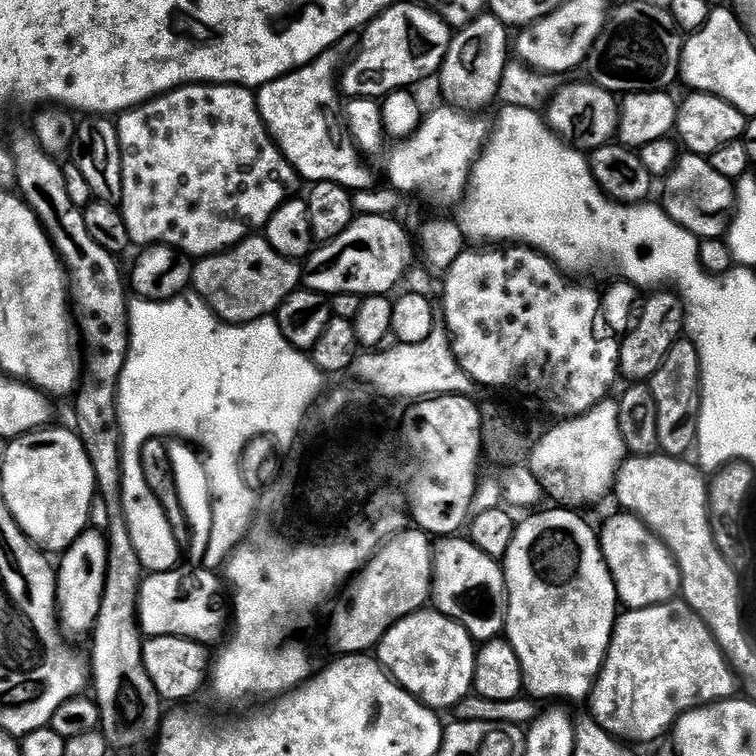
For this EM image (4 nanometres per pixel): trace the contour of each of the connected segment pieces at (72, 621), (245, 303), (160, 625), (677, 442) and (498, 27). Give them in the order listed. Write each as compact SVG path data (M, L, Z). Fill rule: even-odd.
M85 530L59 557L56 568L56 607L60 627L69 637L91 633L96 626L98 610L102 610L102 594L106 586L108 541L100 530Z
M253 234L226 252L195 261L191 287L225 324L249 324L271 317L302 284L299 263L274 250L263 235Z
M204 566L192 568L189 572L180 571L154 572L145 575L141 580L140 597L136 607L141 633L145 637L181 636L187 640L197 640L205 646L213 646L212 644L216 643L219 645L225 639L225 581L221 577L220 581L215 571Z
M681 338L670 346L670 354L666 354L666 362L658 366L650 387L658 406L659 451L665 456L687 457L696 447L700 417L700 355L692 340Z
M488 12L453 35L438 73L440 88L451 107L457 111L476 114L497 99L501 78L510 58L510 36L508 40L507 32L507 25Z

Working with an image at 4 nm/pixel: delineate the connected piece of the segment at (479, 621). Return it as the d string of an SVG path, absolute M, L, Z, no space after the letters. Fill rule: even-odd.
M440 538L432 554L431 603L435 611L457 620L476 642L497 639L504 632L504 613L508 607L508 591L504 585L501 561L490 558L474 546L471 539Z

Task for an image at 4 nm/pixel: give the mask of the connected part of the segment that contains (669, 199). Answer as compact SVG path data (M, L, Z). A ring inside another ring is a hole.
M681 155L663 184L662 207L671 220L693 232L700 240L719 240L727 233L736 211L736 189L733 181L722 178L722 174L714 170L711 159Z

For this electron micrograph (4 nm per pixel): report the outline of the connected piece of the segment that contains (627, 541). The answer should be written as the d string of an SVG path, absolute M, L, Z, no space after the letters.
M623 510L617 513L598 528L600 549L614 578L617 601L625 609L631 610L658 606L677 599L681 595L680 571L672 551L639 518Z

